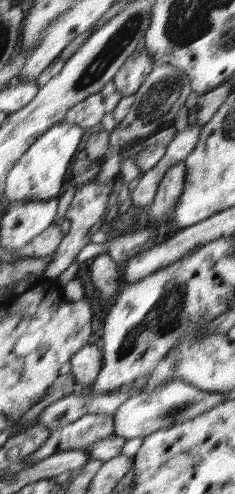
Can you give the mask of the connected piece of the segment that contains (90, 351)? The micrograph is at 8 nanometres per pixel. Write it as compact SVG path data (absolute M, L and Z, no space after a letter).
M95 344L85 345L70 360L71 374L76 379L78 389L92 385L102 369L102 354Z

